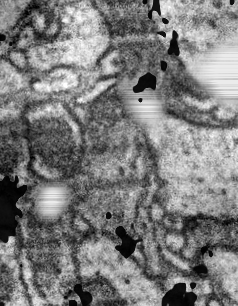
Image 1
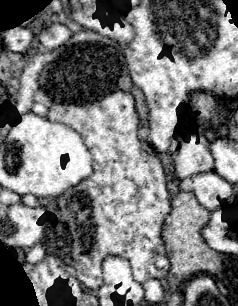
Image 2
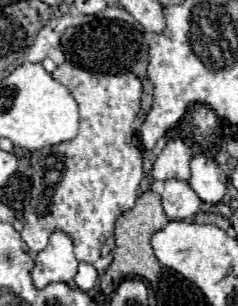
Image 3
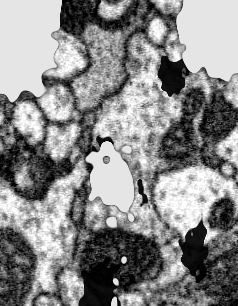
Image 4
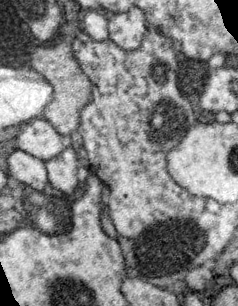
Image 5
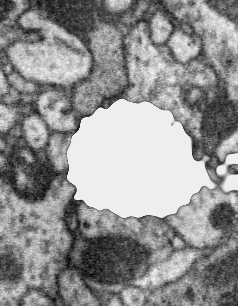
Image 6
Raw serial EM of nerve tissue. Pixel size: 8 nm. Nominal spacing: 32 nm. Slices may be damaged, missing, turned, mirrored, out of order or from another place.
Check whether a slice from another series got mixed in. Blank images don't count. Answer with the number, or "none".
1

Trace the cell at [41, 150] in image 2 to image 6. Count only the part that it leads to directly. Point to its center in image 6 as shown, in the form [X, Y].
[202, 205]

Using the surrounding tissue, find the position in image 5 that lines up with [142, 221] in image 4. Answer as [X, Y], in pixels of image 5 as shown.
[171, 202]

